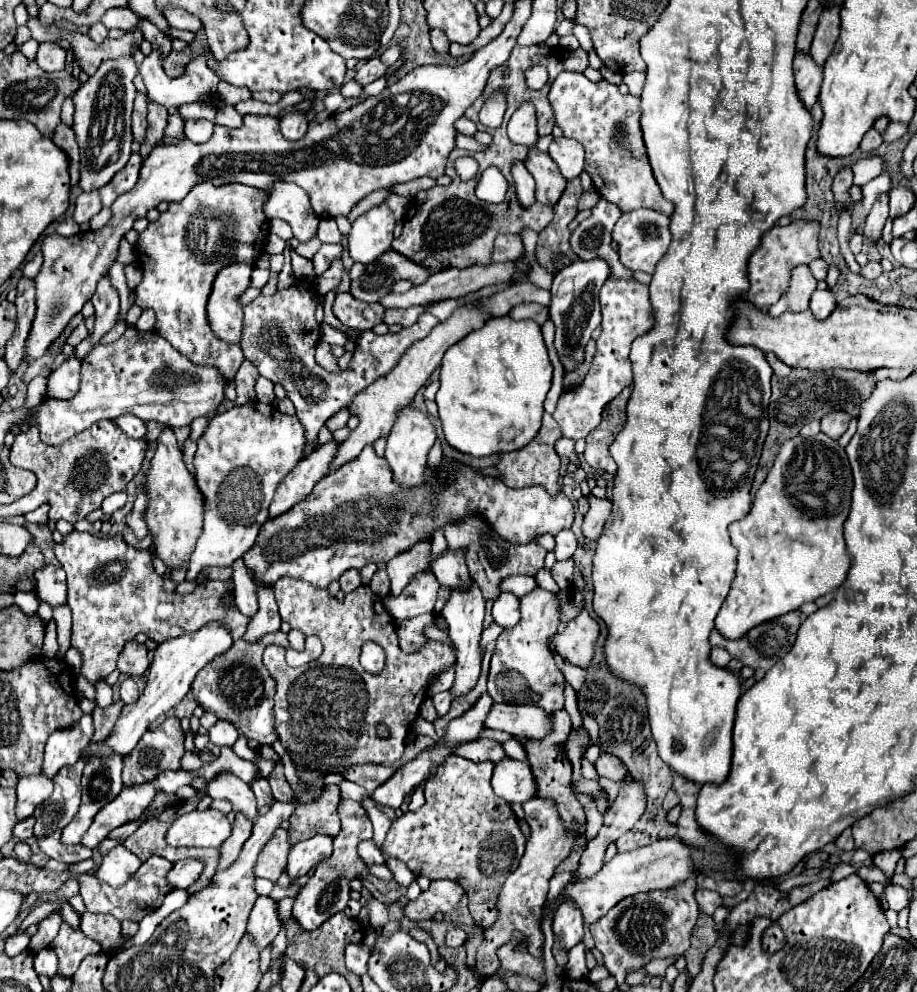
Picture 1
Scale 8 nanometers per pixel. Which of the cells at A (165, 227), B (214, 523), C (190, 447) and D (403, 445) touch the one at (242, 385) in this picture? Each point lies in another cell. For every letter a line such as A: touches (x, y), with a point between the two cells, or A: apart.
A: touches (238, 369)
B: touches (245, 403)
C: apart
D: apart

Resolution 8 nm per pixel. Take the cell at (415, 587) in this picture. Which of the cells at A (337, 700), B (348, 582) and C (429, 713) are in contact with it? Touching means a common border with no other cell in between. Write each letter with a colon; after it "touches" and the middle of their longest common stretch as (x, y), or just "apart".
A: touches (387, 611)
B: apart
C: apart

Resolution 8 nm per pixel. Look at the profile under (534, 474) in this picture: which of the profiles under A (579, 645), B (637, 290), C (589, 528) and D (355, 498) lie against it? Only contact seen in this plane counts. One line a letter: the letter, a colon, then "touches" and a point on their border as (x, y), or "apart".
A: apart
B: touches (558, 425)
C: apart
D: touches (528, 486)

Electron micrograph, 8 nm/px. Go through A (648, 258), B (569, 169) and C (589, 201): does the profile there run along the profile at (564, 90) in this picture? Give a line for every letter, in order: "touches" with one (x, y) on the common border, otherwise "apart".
A: touches (647, 208)
B: touches (580, 145)
C: touches (596, 191)

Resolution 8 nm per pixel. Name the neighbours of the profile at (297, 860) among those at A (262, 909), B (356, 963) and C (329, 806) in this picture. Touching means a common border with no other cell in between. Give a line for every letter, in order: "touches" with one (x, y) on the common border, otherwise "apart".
A: apart
B: apart
C: touches (311, 837)

